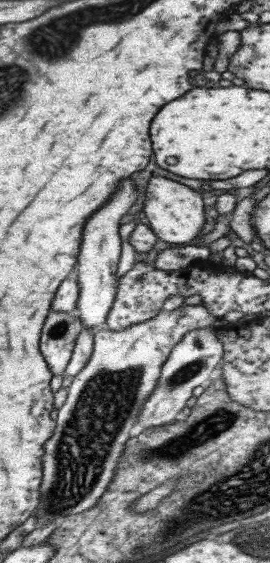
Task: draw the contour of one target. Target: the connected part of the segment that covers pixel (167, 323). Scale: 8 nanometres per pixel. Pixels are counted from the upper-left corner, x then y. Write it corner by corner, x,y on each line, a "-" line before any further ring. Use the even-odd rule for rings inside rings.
201,302
198,305
183,303
174,311
162,309
154,318
122,331
110,331
104,326
96,330
87,364
73,376
63,405
56,409
52,434
43,444
39,499
33,510
37,524
60,521
65,516
90,510
95,502
99,501
107,486
111,484
118,456
123,453
125,442
133,433
140,406
156,387
161,366
168,358
172,347
186,336
186,331
206,328
214,320
216,316
211,316

